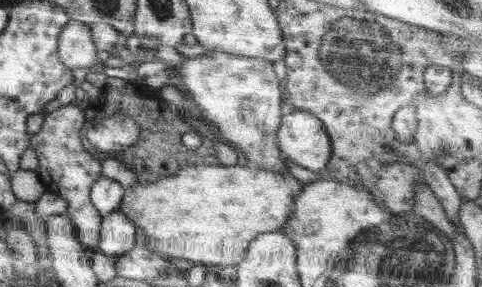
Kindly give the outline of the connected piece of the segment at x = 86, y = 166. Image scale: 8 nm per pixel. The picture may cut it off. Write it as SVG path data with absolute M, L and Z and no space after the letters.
M70 103L45 115L40 131L31 135L29 147L36 152L39 166L39 178L45 185L45 191L55 193L68 202L65 212L74 223L76 238L83 246L96 247L100 240L101 214L93 206L90 189L97 178L101 176L102 161L93 157L91 152L83 148L79 131L85 123L84 109Z

